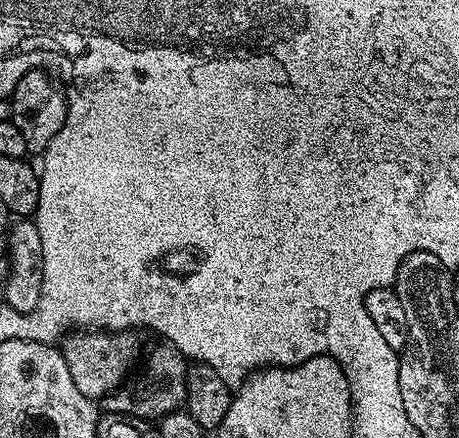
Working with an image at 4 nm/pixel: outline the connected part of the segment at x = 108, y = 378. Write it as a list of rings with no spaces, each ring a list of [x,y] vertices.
[[[77,329],[64,336],[64,343],[63,354],[75,387],[106,412],[157,421],[186,402],[187,360],[156,331]]]

